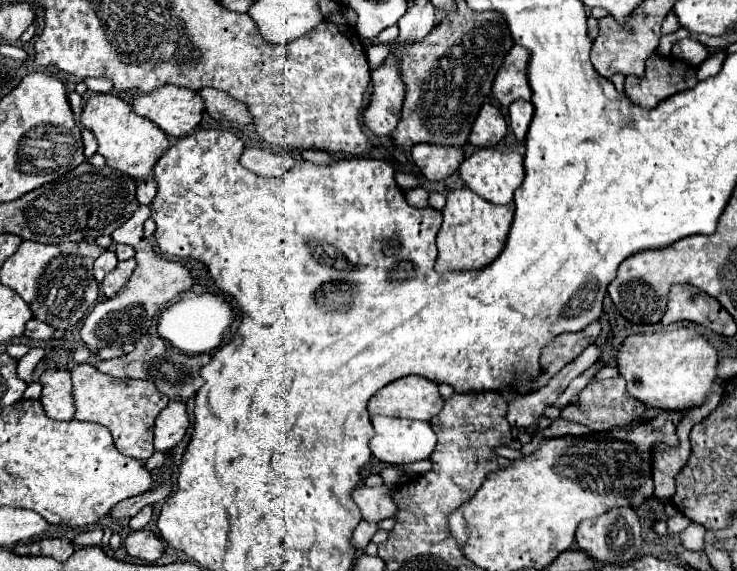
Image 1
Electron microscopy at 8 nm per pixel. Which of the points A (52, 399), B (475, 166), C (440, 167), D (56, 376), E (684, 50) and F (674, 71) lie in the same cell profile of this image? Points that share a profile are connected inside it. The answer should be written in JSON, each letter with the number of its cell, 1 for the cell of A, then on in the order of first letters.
{"A":1,"B":2,"C":3,"D":1,"E":4,"F":5}

